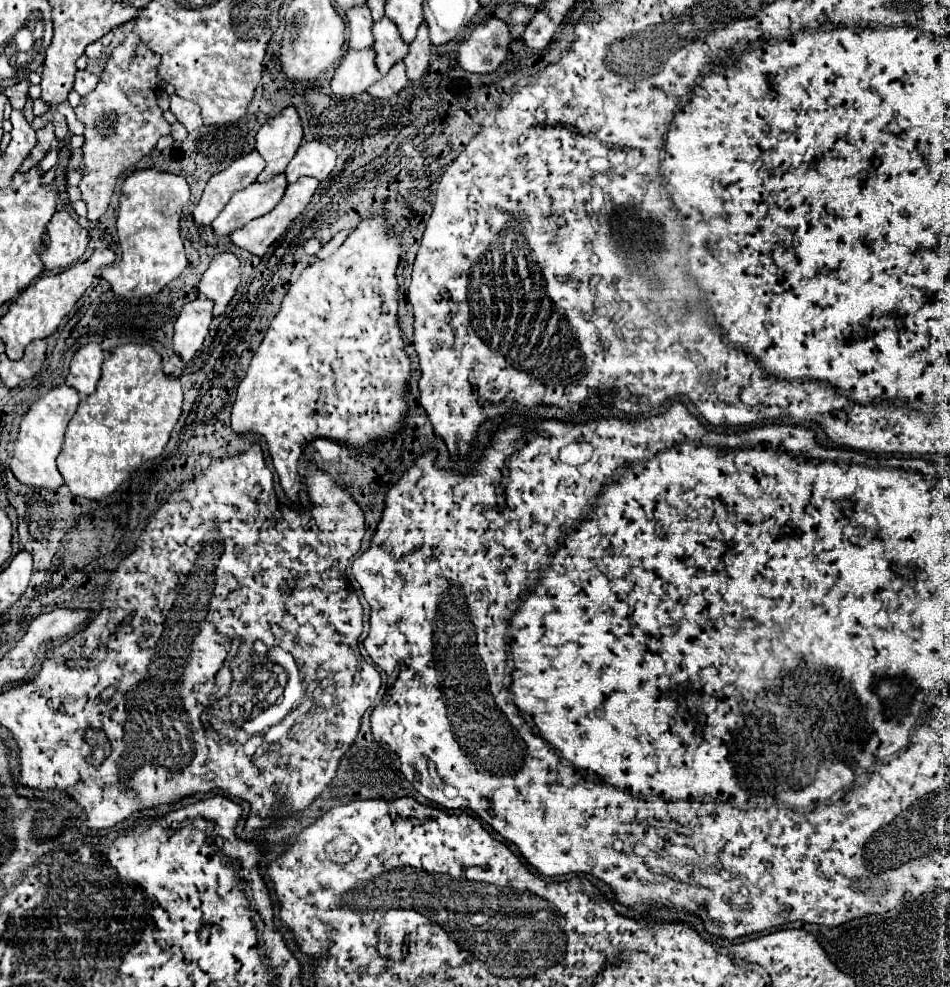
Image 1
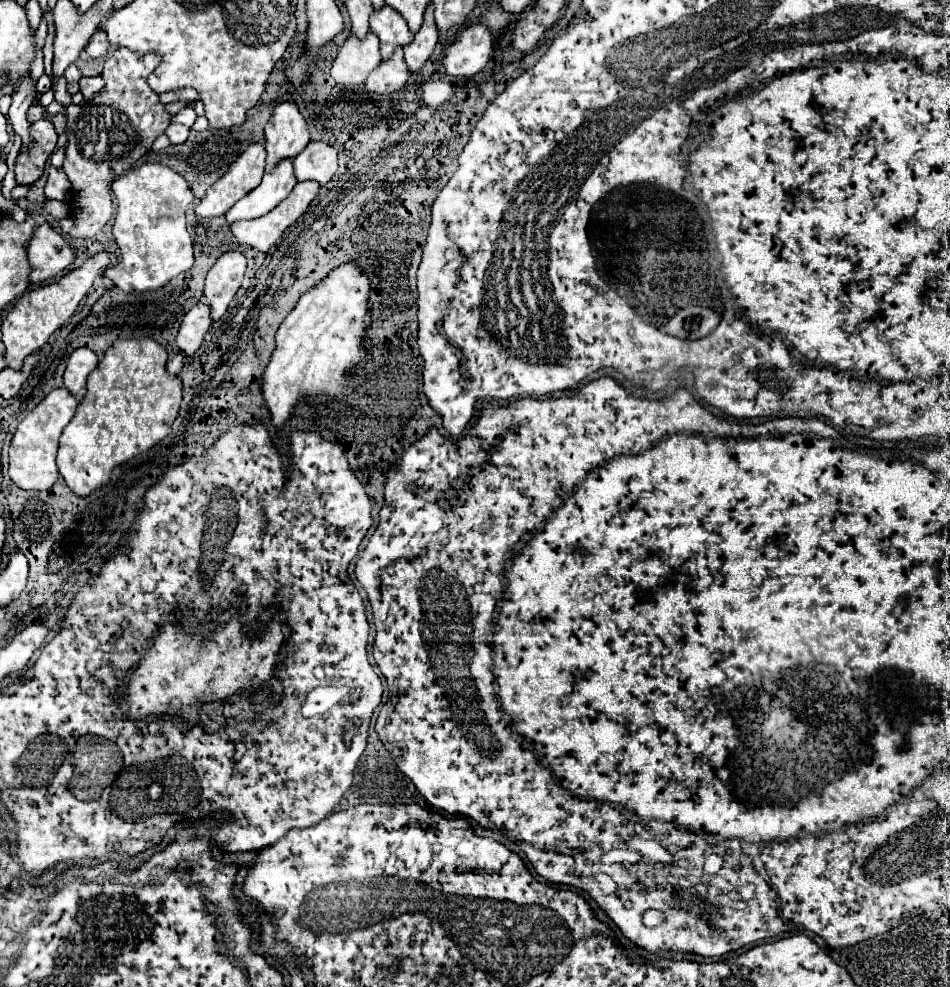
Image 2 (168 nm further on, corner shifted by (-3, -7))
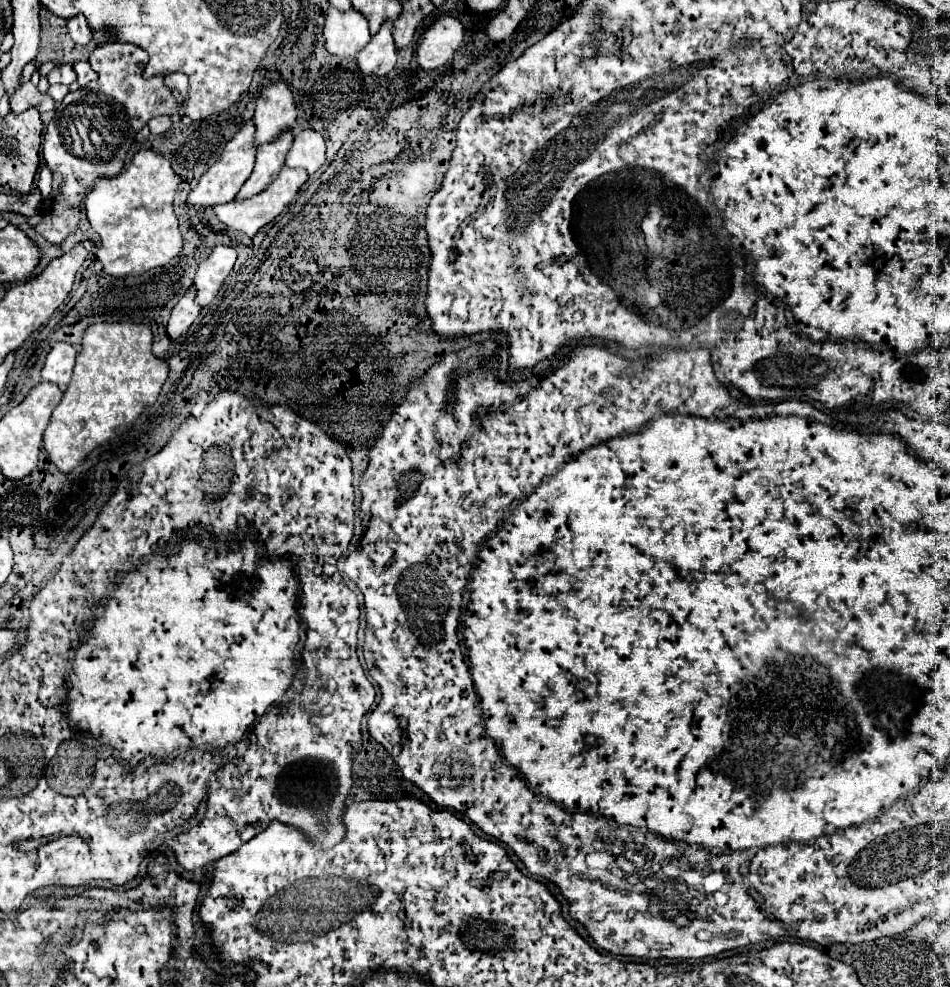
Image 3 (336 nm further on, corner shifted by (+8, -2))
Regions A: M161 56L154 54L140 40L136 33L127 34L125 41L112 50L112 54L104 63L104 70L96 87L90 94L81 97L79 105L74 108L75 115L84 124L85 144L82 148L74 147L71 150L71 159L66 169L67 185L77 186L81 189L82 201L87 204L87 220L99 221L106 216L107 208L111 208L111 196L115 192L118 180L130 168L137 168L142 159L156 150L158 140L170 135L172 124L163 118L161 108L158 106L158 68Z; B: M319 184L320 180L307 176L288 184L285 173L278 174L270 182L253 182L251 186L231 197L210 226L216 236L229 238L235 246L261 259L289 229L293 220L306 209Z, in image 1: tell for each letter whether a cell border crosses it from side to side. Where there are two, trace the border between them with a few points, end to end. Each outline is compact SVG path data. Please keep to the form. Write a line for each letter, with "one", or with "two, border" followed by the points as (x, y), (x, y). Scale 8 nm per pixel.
A: two, border (82, 148), (81, 152), (85, 166), (78, 186)
B: two, border (288, 184), (284, 194), (267, 213), (251, 219), (237, 228), (229, 237)

